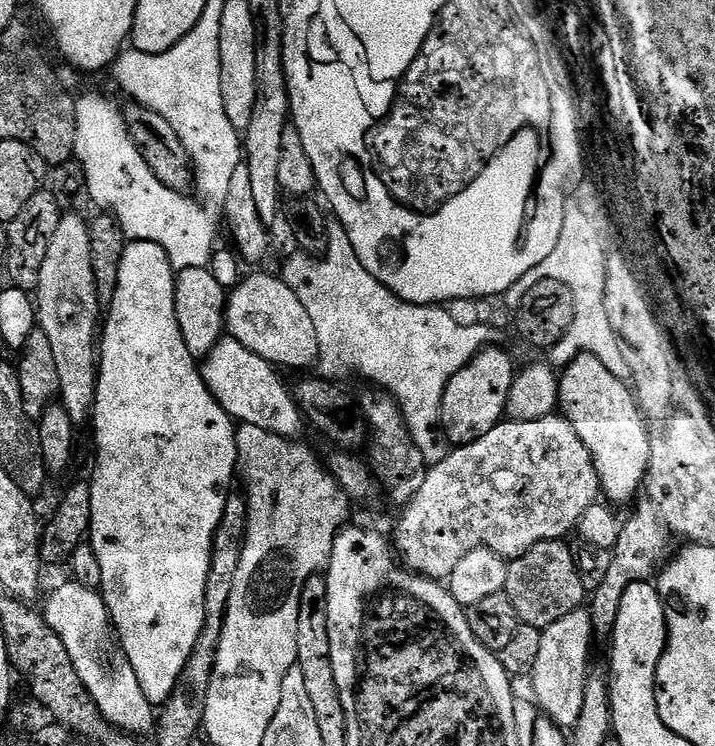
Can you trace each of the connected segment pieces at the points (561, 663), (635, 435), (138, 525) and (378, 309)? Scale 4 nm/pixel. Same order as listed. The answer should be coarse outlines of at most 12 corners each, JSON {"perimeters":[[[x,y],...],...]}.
{"perimeters":[[[592,613],[542,631],[530,673],[539,711],[575,729],[586,698]],[[581,352],[559,411],[592,455],[601,493],[631,505],[649,425],[633,389]],[[162,246],[98,344],[90,543],[153,706],[206,622],[237,425]],[[285,209],[319,375],[393,396],[429,466],[450,378],[504,334],[408,304],[341,224]]]}

